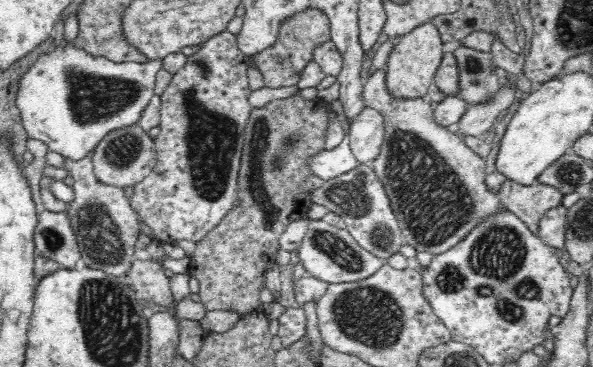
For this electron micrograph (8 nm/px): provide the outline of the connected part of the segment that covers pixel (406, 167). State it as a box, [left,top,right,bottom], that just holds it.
[363,67,564,256]

